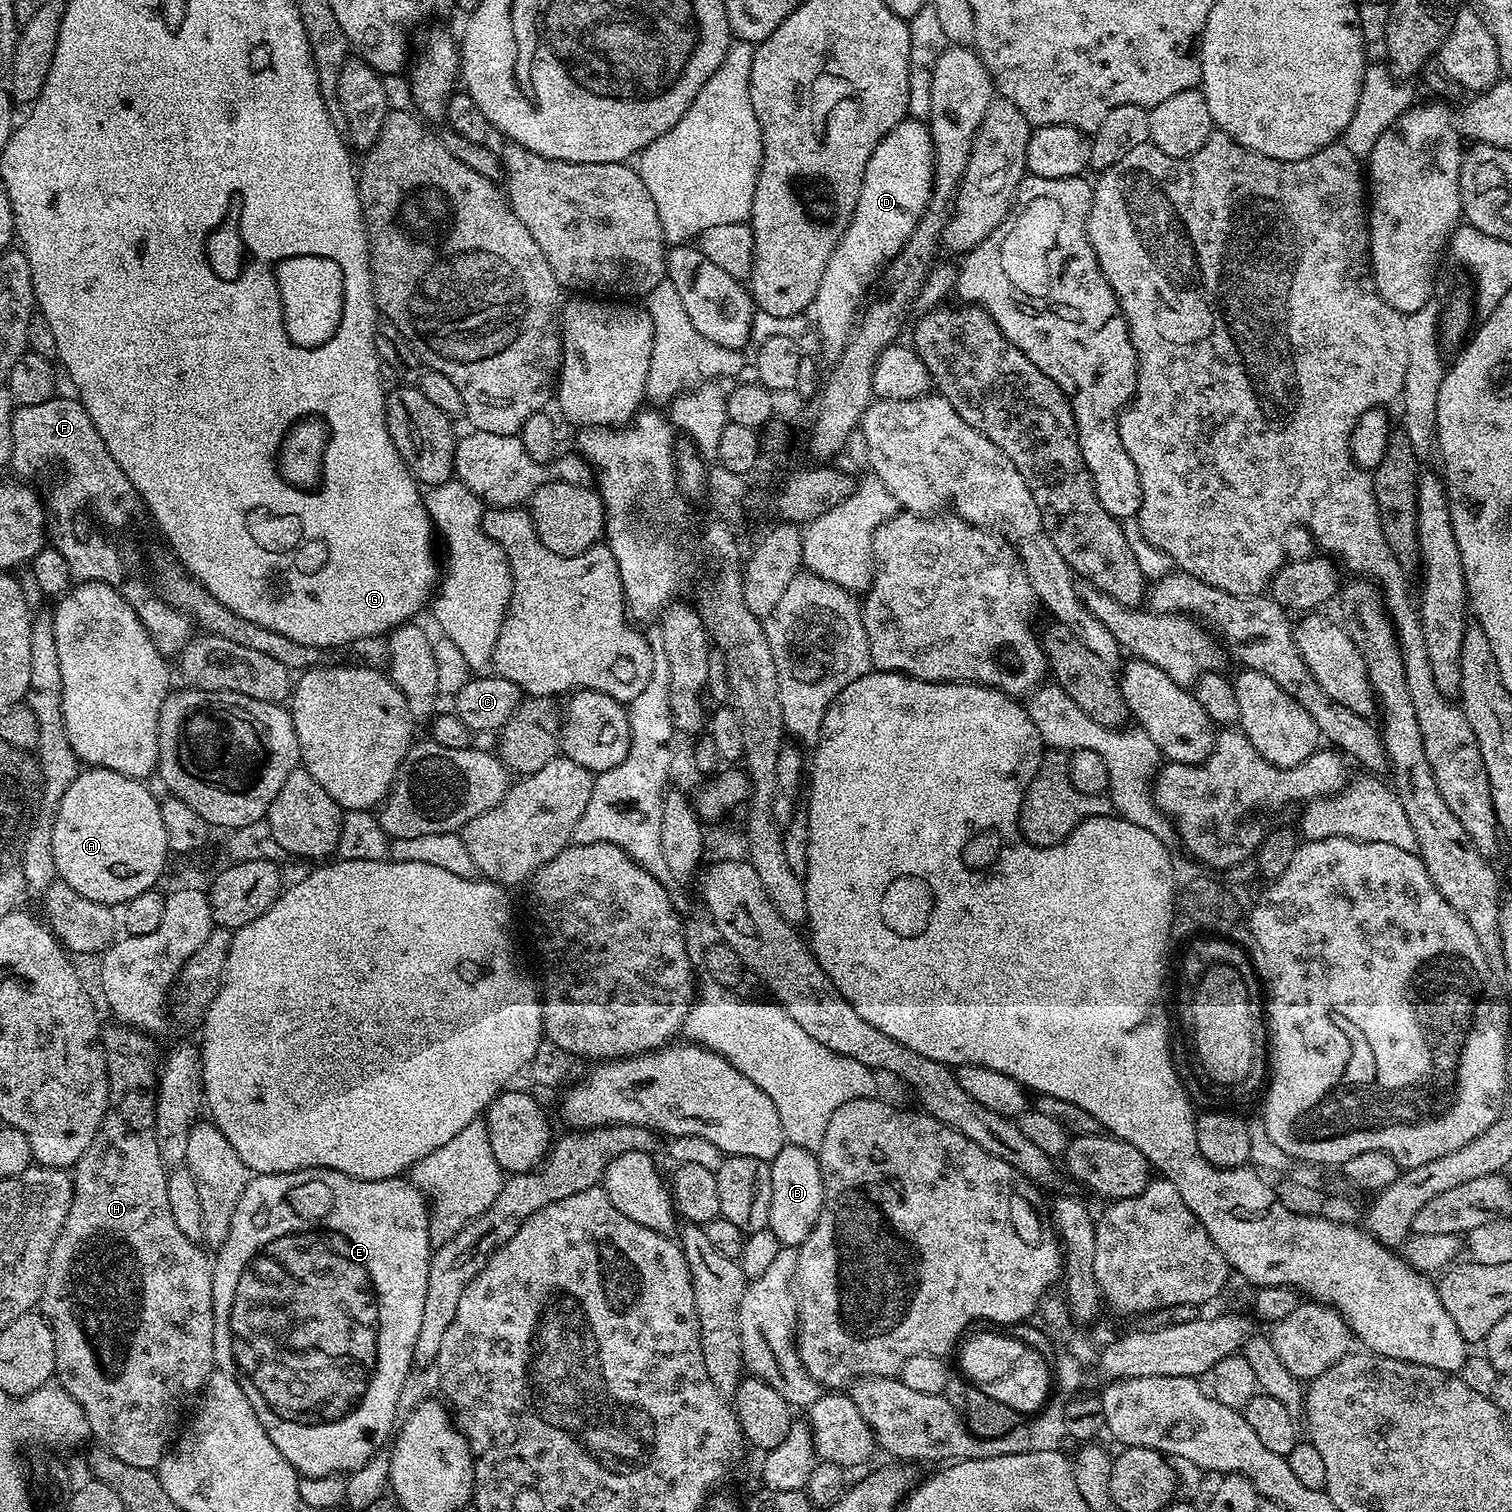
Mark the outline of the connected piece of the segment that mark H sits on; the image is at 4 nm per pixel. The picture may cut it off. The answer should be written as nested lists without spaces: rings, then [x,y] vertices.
[[[115,1026],[116,1028],[105,1027],[100,1033],[100,1042],[104,1046],[104,1061],[106,1062],[106,1070],[108,1071],[108,1109],[104,1112],[104,1121],[98,1126],[98,1130],[94,1134],[94,1138],[90,1142],[90,1146],[82,1154],[82,1158],[74,1166],[74,1175],[72,1176],[72,1205],[64,1219],[62,1230],[58,1234],[58,1238],[54,1242],[54,1250],[50,1250],[50,1262],[46,1270],[46,1282],[42,1286],[42,1294],[38,1305],[39,1311],[42,1313],[54,1334],[54,1346],[56,1347],[56,1374],[55,1379],[60,1387],[64,1388],[70,1398],[74,1398],[74,1402],[78,1402],[78,1406],[82,1406],[82,1410],[88,1419],[88,1431],[94,1437],[95,1443],[99,1447],[104,1448],[110,1454],[114,1454],[114,1458],[122,1458],[122,1462],[127,1462],[129,1466],[142,1466],[143,1468],[156,1469],[160,1465],[160,1459],[170,1451],[170,1445],[173,1443],[174,1437],[177,1435],[178,1427],[176,1423],[180,1420],[180,1400],[184,1400],[187,1396],[195,1397],[197,1393],[204,1387],[204,1383],[210,1378],[210,1374],[216,1368],[216,1359],[214,1358],[214,1294],[212,1293],[212,1266],[213,1261],[210,1256],[203,1252],[205,1249],[199,1243],[190,1238],[186,1238],[186,1234],[182,1234],[182,1230],[178,1230],[174,1218],[170,1214],[170,1202],[166,1195],[166,1182],[168,1181],[168,1172],[166,1165],[162,1162],[162,1158],[158,1154],[158,1138],[154,1134],[154,1122],[156,1121],[156,1085],[158,1083],[158,1065],[161,1063],[161,1053],[156,1053],[156,1044],[151,1035],[141,1032],[138,1028],[130,1028],[127,1026]]]

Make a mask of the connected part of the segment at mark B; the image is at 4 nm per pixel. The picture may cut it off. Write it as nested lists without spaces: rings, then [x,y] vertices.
[[[790,1143],[771,1161],[772,1193],[770,1194],[770,1218],[768,1227],[782,1246],[799,1246],[806,1242],[810,1230],[818,1222],[818,1214],[824,1201],[824,1183],[820,1173],[817,1153],[808,1152]]]

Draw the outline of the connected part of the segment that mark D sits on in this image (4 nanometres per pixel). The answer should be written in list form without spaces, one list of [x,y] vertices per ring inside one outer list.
[[[906,118],[878,142],[874,154],[870,154],[870,162],[866,162],[866,174],[862,178],[862,190],[858,194],[858,206],[854,206],[852,221],[840,235],[834,254],[830,254],[830,262],[826,262],[826,270],[822,270],[822,282],[818,282],[818,294],[812,299],[810,309],[814,321],[814,334],[820,339],[820,348],[828,362],[835,362],[848,345],[852,337],[858,313],[865,303],[864,295],[868,287],[876,280],[876,275],[902,250],[902,246],[914,234],[918,222],[928,209],[932,197],[932,179],[934,178],[934,146],[932,132],[922,120]]]

